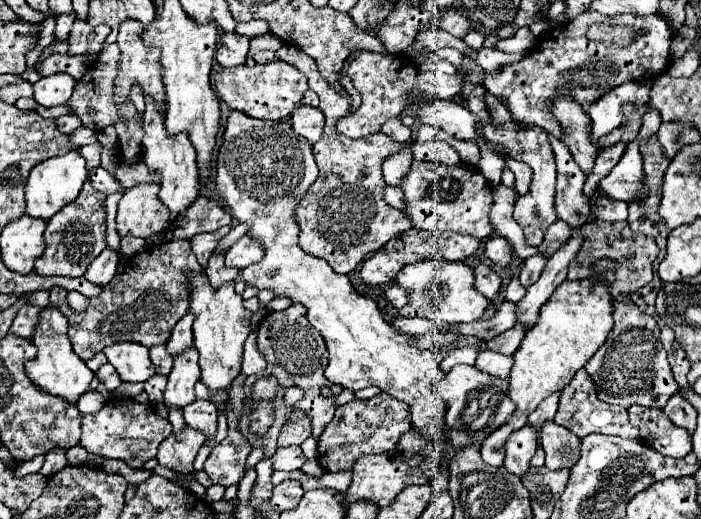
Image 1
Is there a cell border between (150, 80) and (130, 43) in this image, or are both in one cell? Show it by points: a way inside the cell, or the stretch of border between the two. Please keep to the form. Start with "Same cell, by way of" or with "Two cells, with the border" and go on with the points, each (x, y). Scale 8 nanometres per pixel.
Same cell, by way of (135, 64)

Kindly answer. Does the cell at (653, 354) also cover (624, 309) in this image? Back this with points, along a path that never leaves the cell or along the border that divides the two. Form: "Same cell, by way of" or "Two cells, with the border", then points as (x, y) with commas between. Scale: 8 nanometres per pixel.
Same cell, by way of (647, 357), (615, 337)

